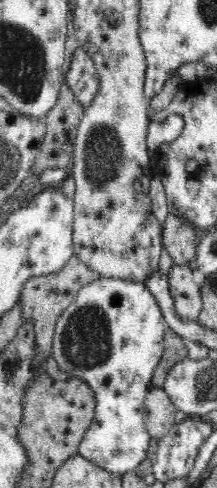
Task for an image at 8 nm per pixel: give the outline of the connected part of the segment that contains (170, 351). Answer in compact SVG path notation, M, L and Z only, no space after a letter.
M166 325L164 336L165 350L162 358L151 377L150 388L162 388L168 370L176 365L182 358L188 356L187 341L181 338L173 329Z

